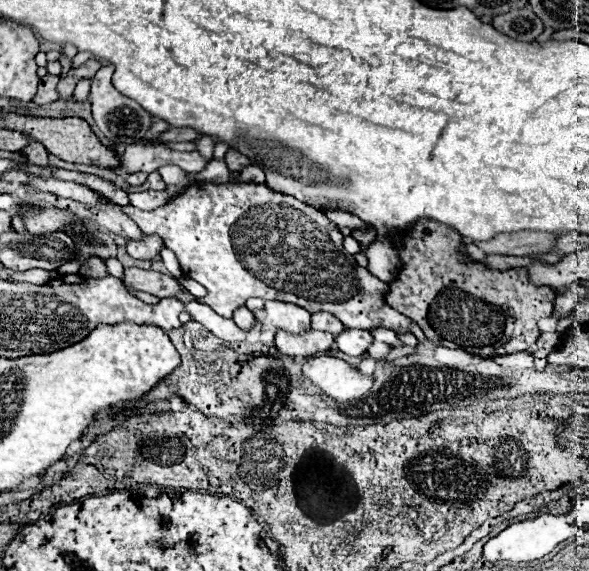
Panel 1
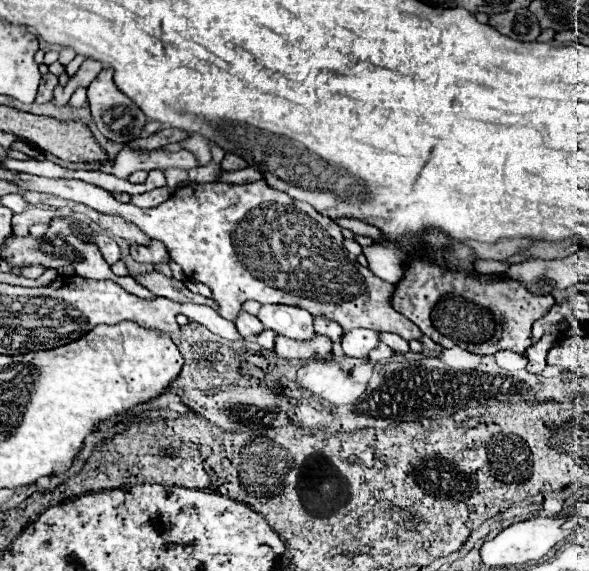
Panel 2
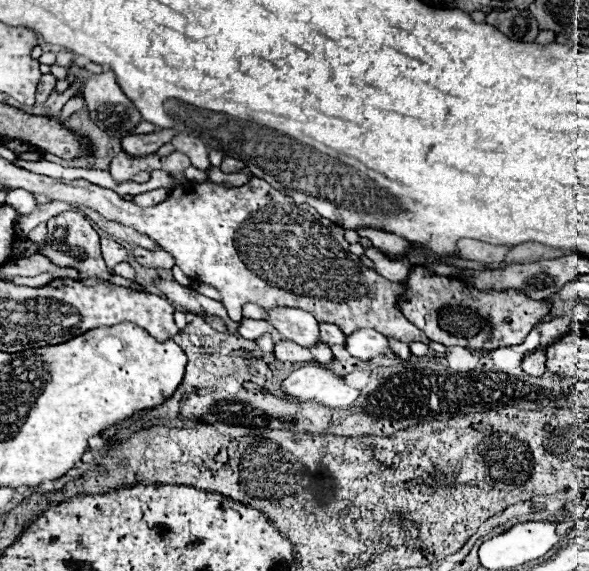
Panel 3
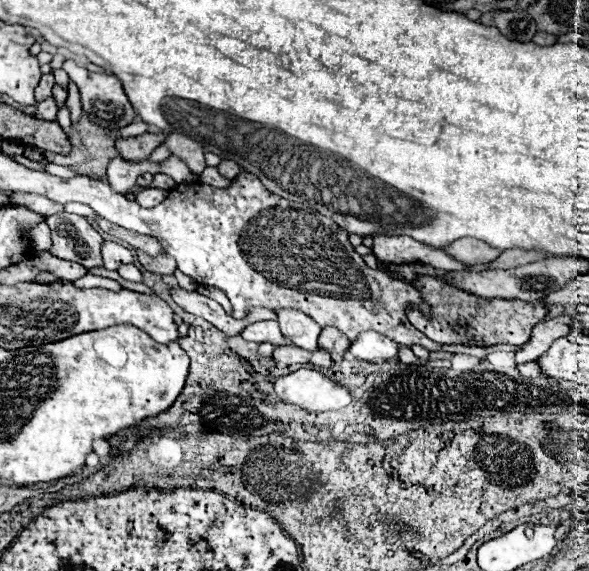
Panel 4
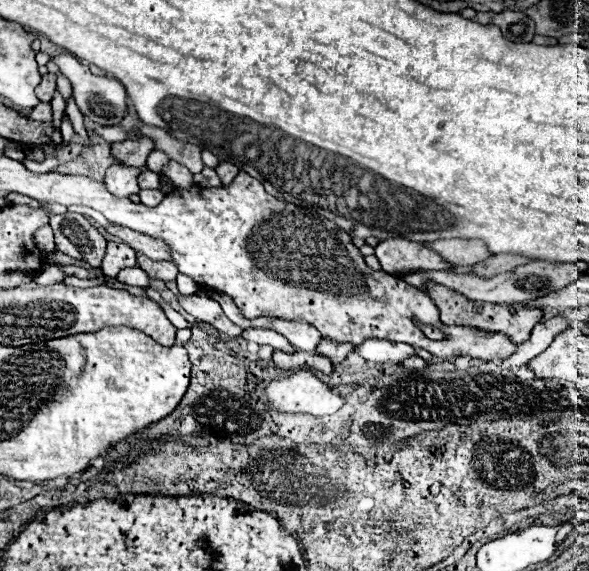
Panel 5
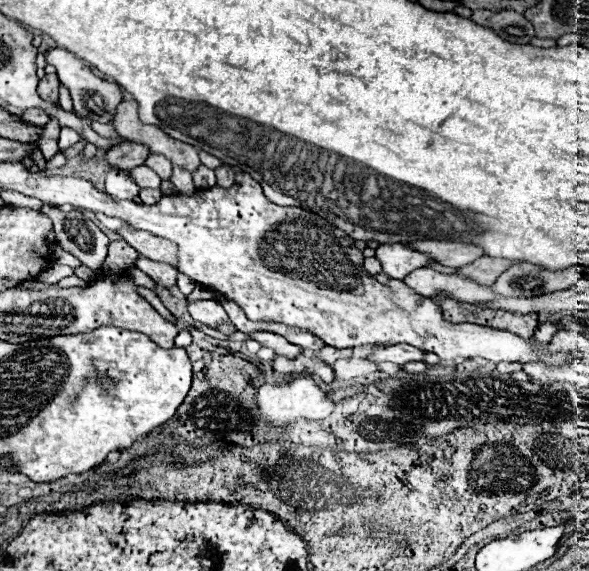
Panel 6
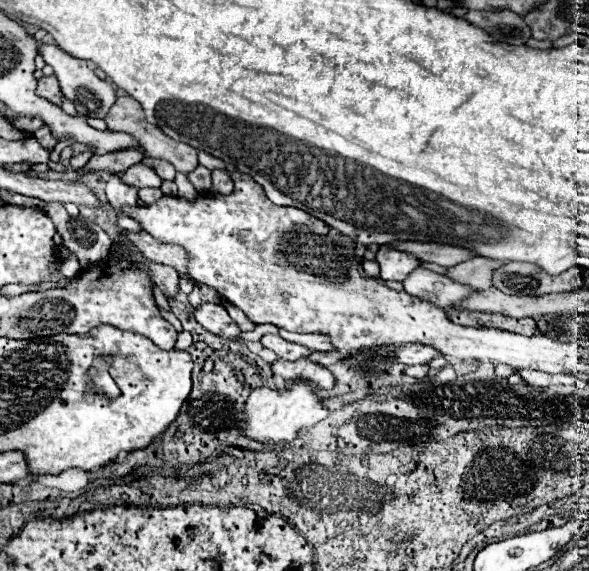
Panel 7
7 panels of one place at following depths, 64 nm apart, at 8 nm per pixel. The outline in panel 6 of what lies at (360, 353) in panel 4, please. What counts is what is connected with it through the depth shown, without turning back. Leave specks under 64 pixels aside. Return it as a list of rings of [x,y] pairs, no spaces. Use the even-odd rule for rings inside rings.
[[[394,344],[394,346],[376,346],[368,354],[368,360],[374,362],[394,362],[394,364],[408,364],[408,362],[424,362],[426,352],[410,346],[410,344]]]

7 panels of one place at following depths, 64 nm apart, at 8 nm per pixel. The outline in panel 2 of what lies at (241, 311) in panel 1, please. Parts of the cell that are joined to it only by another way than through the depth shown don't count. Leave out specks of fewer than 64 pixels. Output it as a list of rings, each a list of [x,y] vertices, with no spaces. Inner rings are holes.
[[[240,312],[240,314],[238,314],[236,328],[238,328],[238,332],[240,332],[244,338],[246,338],[246,336],[252,336],[252,334],[264,332],[264,324],[262,324],[256,316],[252,316],[252,314],[248,314],[248,312]]]

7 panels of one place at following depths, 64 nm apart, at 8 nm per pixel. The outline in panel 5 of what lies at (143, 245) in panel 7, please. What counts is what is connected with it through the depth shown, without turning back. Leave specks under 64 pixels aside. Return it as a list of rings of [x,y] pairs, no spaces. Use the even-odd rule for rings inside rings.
[[[108,226],[106,228],[110,234],[122,238],[130,248],[134,248],[138,254],[144,254],[148,256],[150,260],[168,260],[172,262],[172,252],[170,252],[170,246],[162,240],[154,240],[152,236],[146,236],[142,232],[134,232],[130,228],[122,228],[122,226]]]

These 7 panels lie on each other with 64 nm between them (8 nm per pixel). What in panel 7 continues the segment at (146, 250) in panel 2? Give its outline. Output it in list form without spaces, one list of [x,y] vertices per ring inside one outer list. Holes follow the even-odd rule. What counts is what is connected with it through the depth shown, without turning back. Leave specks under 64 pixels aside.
[[[142,260],[144,266],[150,268],[154,284],[164,292],[164,296],[168,298],[176,298],[176,294],[180,292],[180,284],[178,284],[178,274],[174,272],[174,268],[166,268],[162,264],[152,264],[148,260]]]

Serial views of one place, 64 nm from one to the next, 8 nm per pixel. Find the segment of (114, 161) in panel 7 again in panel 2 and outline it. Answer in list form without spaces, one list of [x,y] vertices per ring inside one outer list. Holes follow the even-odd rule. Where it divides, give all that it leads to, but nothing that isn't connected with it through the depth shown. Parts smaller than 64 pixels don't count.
[[[166,128],[166,130],[160,130],[148,138],[140,138],[140,140],[132,140],[128,144],[128,148],[136,148],[136,150],[158,150],[166,144],[172,144],[172,142],[180,142],[188,138],[186,132],[182,130],[174,130],[174,128]]]

